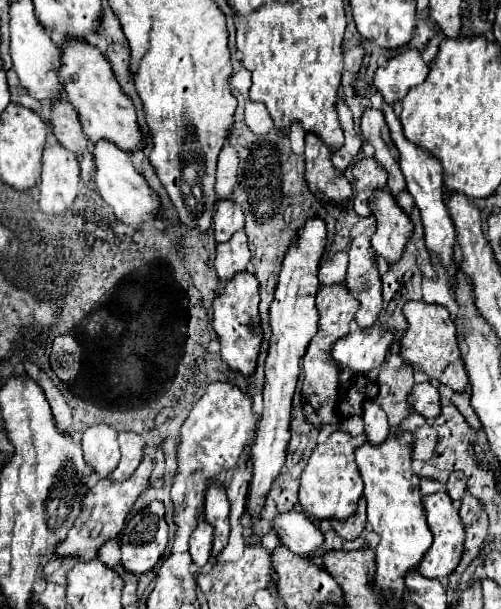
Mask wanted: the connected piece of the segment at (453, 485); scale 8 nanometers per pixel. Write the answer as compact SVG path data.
M454 471L446 485L448 485L448 495L452 497L452 501L460 501L462 495L466 493L466 475L462 471Z

